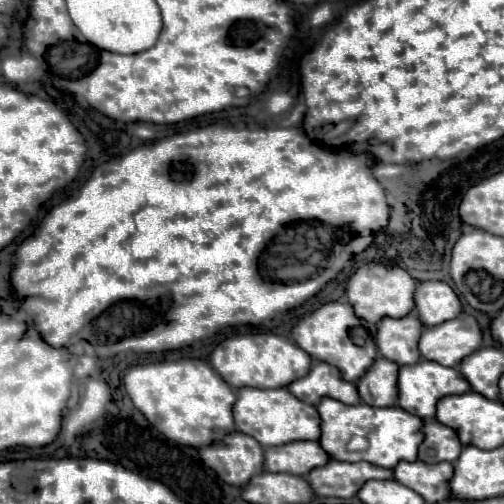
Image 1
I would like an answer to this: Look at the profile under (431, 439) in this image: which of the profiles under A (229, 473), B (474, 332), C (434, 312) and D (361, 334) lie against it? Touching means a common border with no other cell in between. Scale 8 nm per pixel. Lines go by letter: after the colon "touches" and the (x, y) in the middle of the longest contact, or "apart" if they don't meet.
A: apart
B: apart
C: apart
D: apart

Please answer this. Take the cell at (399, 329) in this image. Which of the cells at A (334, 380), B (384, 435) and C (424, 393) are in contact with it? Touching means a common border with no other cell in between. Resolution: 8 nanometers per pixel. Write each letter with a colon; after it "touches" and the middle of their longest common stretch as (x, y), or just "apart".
A: apart
B: apart
C: touches (410, 364)

